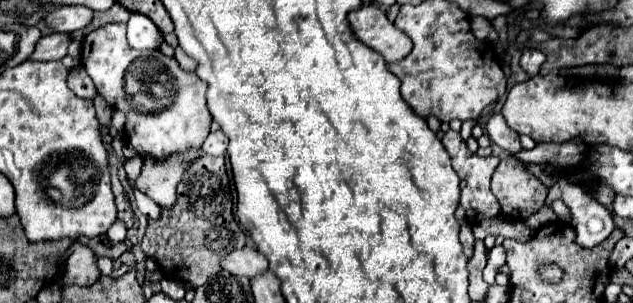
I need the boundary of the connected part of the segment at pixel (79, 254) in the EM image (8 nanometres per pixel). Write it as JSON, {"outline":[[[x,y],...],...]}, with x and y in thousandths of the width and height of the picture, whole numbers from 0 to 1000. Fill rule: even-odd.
{"outline":[[[117,795],[114,815],[104,828],[104,894],[101,894],[101,941],[142,941],[152,934],[161,908],[152,868],[152,842],[142,815]]]}

